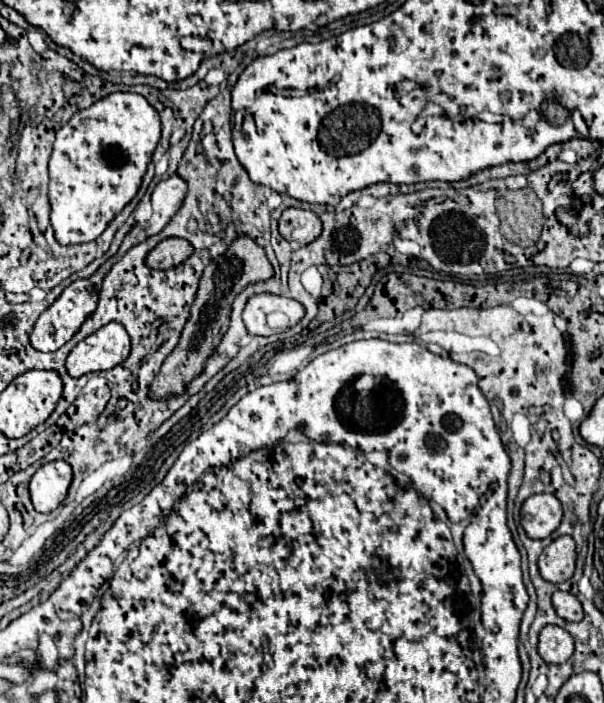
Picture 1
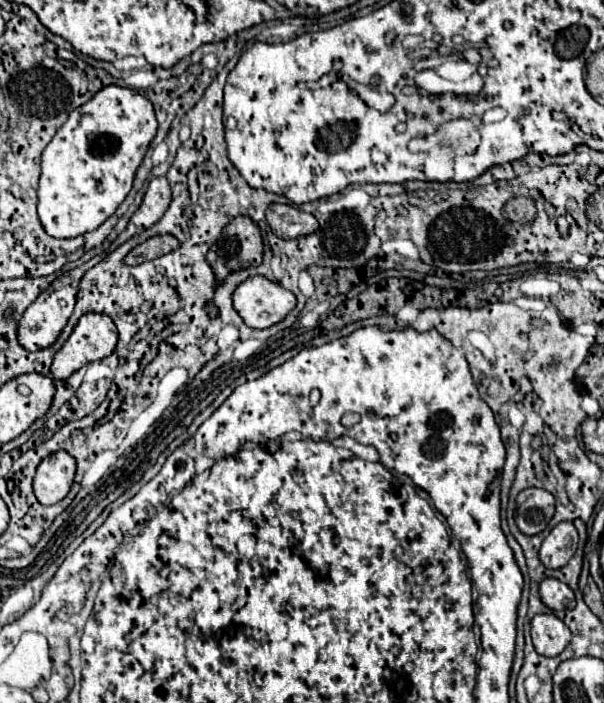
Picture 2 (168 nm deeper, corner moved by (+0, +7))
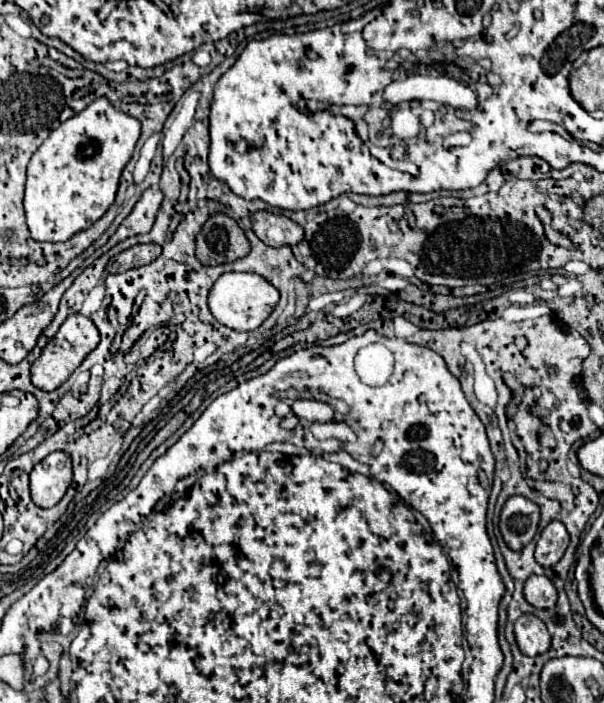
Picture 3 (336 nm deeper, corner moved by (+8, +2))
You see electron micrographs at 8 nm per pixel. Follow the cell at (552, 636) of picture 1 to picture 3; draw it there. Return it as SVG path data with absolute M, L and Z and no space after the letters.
M523 614L515 622L515 636L519 650L527 656L537 656L551 648L551 634L547 626L533 614Z

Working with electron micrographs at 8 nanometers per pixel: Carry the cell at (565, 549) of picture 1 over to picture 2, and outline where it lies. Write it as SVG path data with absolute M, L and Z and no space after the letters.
M565 521L551 529L551 533L543 539L539 557L545 567L561 569L573 557L577 549L577 529L573 523Z

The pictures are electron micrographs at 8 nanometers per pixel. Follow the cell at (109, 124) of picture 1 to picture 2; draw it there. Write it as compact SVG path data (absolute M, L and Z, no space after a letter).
M109 85L101 89L91 101L69 113L65 125L55 133L41 155L41 179L37 189L37 215L43 229L57 239L69 239L95 231L107 217L111 217L131 191L137 167L157 133L157 119L151 101L133 89Z

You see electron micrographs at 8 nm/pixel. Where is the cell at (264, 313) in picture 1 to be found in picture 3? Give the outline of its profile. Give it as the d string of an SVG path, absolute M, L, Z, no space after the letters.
M239 272L223 274L215 282L215 286L211 288L211 294L209 294L211 314L221 324L225 324L237 332L249 332L249 330L259 328L269 318L269 314L275 310L277 302L279 302L279 290L259 274L239 274Z

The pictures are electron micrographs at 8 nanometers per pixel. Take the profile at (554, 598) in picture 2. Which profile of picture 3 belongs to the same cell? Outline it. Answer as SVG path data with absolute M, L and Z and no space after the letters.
M531 576L525 582L525 600L541 610L549 610L557 602L557 590L547 576Z

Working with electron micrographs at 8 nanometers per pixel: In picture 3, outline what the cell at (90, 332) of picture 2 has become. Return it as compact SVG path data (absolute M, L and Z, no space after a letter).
M73 314L73 316L69 316L69 318L61 324L59 332L47 342L47 346L45 346L43 352L41 352L41 356L35 360L35 364L33 364L33 368L31 368L31 382L33 382L37 388L49 390L49 392L55 390L55 388L59 388L59 386L73 374L73 370L85 360L85 356L99 346L99 340L101 340L99 330L97 330L97 326L93 324L91 318L87 318L87 316L83 316L83 314Z

